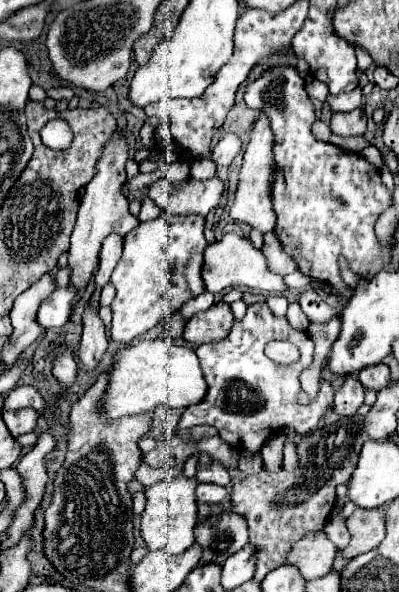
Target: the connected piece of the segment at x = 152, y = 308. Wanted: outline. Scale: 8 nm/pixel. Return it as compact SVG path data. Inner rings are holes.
M162 214L152 222L138 224L128 236L124 236L124 254L112 274L116 298L112 302L112 340L128 344L142 332L148 332L158 322L180 310L184 302L206 292L202 280L204 250L208 242L204 238L204 218L168 218Z

